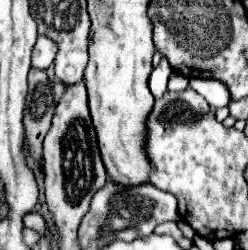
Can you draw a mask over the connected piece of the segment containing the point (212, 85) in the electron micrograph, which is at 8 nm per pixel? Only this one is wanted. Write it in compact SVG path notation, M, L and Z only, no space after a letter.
M190 78L190 88L194 88L198 94L202 94L206 98L206 102L210 104L212 110L228 106L230 102L230 92L228 88L218 82L218 80L202 80L202 78Z

